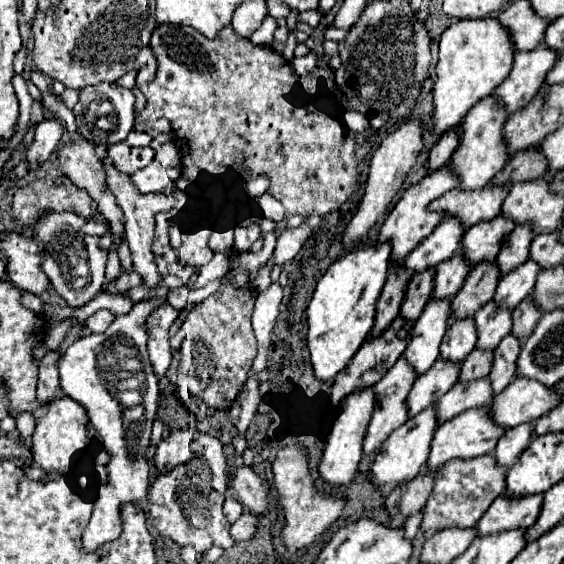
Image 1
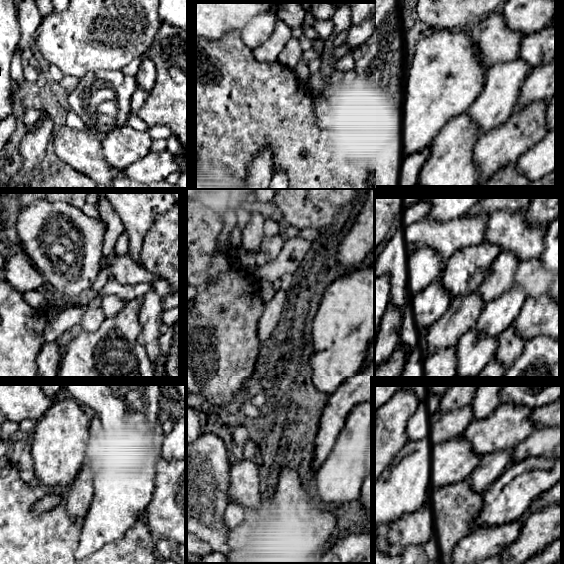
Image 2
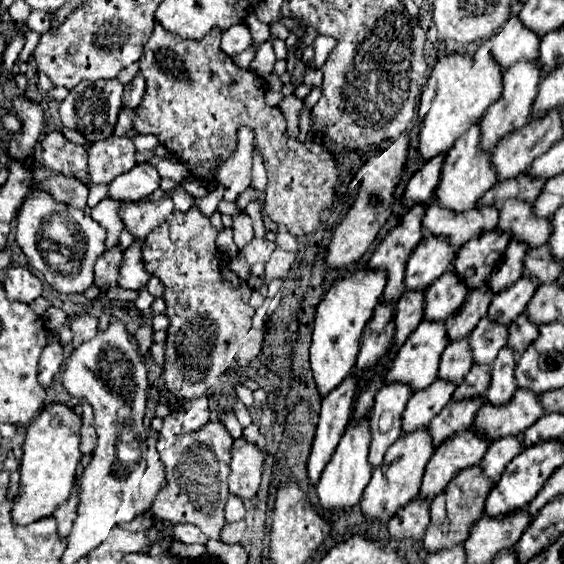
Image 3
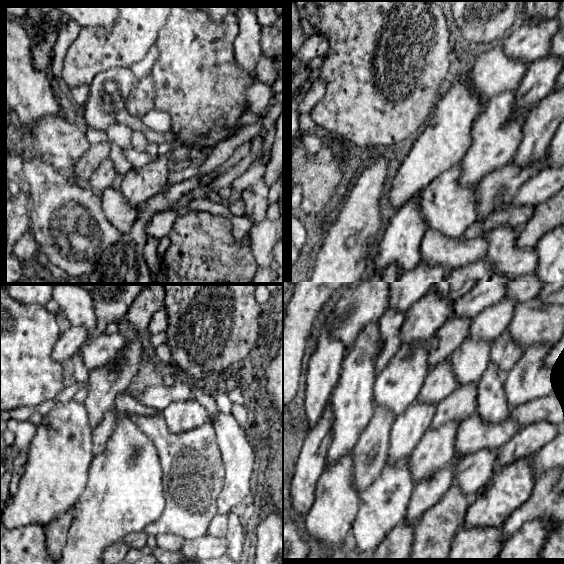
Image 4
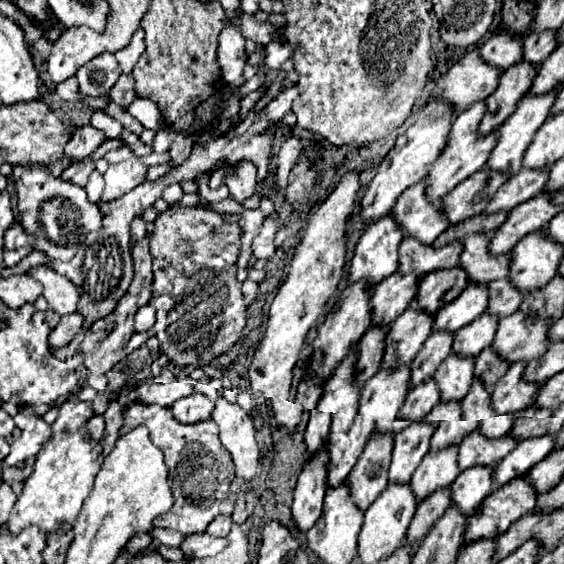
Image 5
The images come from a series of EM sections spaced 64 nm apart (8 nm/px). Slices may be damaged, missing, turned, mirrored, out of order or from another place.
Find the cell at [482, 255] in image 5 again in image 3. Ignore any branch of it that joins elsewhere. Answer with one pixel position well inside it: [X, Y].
[519, 216]

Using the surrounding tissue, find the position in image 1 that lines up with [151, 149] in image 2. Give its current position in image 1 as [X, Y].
[149, 160]

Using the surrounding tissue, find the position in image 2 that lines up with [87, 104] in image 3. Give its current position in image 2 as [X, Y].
[96, 92]

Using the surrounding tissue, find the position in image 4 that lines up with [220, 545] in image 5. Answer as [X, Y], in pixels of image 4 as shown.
[213, 547]

